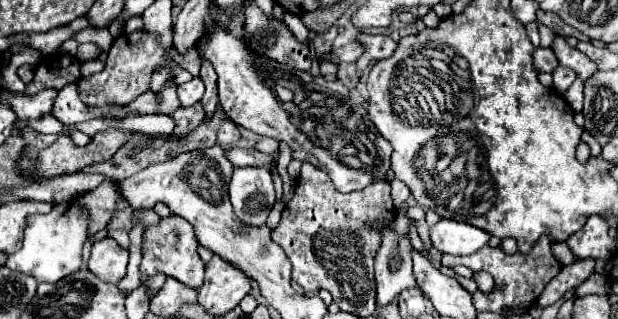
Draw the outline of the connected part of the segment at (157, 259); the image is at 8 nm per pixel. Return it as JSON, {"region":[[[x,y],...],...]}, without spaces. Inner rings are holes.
{"region":[[[169,215],[163,217],[157,225],[149,227],[143,235],[143,261],[141,261],[141,279],[145,281],[147,277],[155,275],[155,273],[165,273],[169,277],[175,277],[177,281],[199,289],[203,285],[203,275],[205,275],[205,263],[197,253],[199,241],[195,237],[195,227],[191,223],[187,223],[187,219],[179,217],[179,215]]]}

